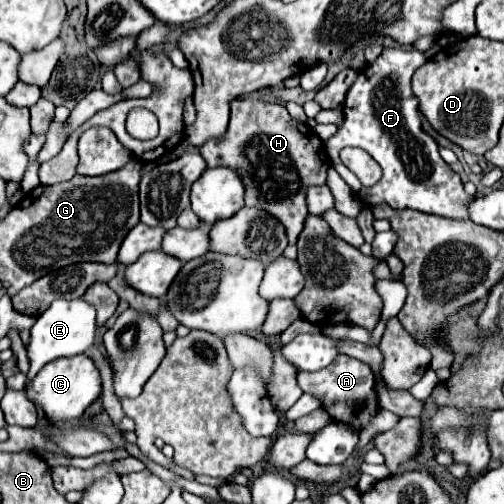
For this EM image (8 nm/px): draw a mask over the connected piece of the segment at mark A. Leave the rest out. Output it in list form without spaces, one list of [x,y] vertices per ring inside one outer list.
[[[349,355],[337,357],[337,361],[333,365],[319,369],[315,373],[301,371],[299,373],[299,385],[305,393],[319,397],[323,407],[329,411],[329,415],[333,419],[349,423],[357,429],[363,429],[369,423],[371,413],[375,413],[379,407],[377,395],[375,395],[375,381],[373,381],[373,373],[371,373],[369,365],[359,361],[359,359],[353,359]]]

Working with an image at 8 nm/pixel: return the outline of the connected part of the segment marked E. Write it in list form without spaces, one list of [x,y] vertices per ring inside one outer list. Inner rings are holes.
[[[57,299],[51,303],[51,307],[37,317],[37,323],[31,329],[31,343],[27,347],[27,355],[31,361],[31,369],[27,373],[27,382],[37,375],[37,371],[47,365],[53,359],[69,357],[85,353],[95,343],[97,333],[97,311],[93,305],[89,305],[85,299]]]

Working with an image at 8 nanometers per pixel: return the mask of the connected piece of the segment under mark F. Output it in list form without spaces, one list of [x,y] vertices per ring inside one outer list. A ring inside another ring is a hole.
[[[385,47],[373,63],[365,65],[349,87],[343,103],[345,121],[339,131],[325,141],[325,147],[337,173],[367,205],[387,203],[393,209],[415,209],[441,217],[467,219],[465,205],[473,197],[463,191],[461,179],[453,179],[455,173],[441,159],[435,139],[423,131],[419,119],[419,101],[411,91],[411,77],[425,61],[425,53],[415,51],[413,47]],[[343,147],[365,149],[383,169],[381,181],[377,181],[373,187],[363,187],[361,181],[353,177],[353,173],[341,163],[339,151]]]

